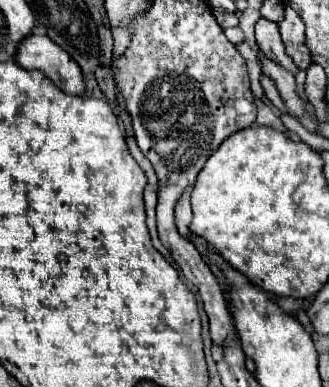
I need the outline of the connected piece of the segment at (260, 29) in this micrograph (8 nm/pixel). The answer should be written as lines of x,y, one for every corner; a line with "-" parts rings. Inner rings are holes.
259,18
255,24
255,36
257,36
257,44
261,48
263,54
267,54
267,58
279,62
279,66
291,70
291,74
297,74
295,64
291,64
291,58
287,58
285,54
285,46
281,42
281,34
275,22
269,22
265,18

